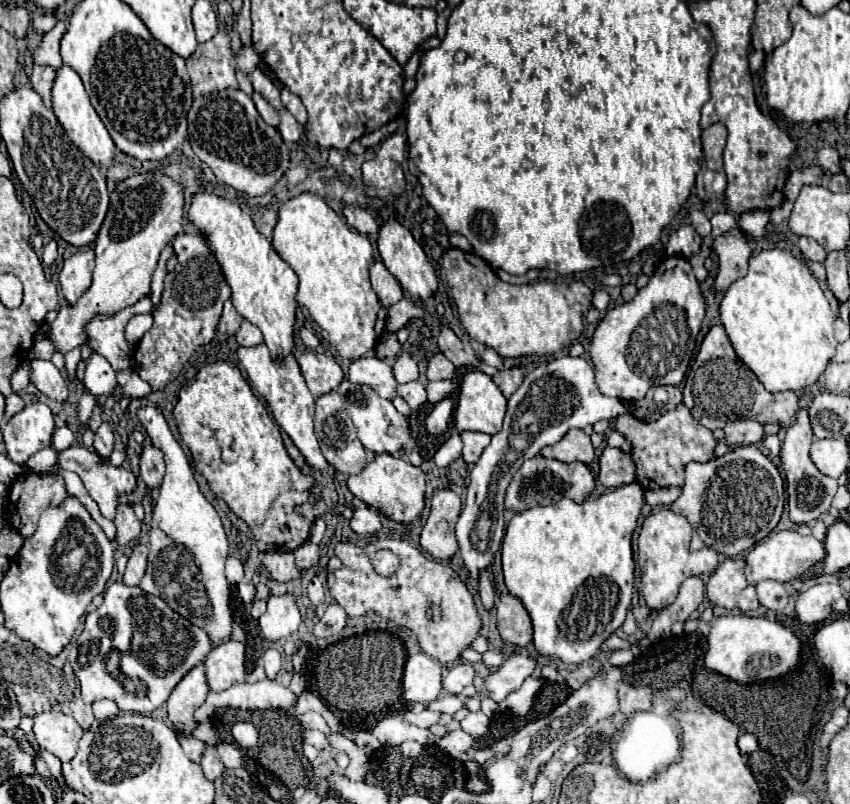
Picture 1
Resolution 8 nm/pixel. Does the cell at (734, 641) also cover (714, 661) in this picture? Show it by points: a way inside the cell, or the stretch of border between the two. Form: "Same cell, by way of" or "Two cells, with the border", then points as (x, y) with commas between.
Same cell, by way of (725, 652)

